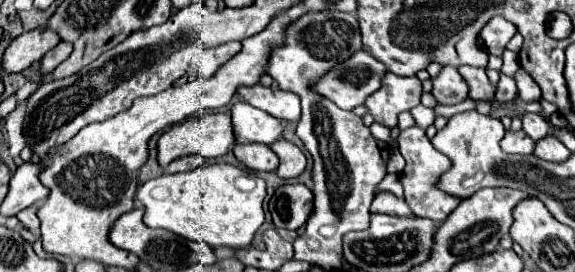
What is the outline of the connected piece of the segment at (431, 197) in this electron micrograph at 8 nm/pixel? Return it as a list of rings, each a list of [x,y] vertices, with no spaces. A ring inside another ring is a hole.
[[[417,126],[401,130],[399,150],[401,150],[401,154],[407,162],[407,166],[401,174],[401,184],[405,188],[405,200],[407,200],[409,208],[413,210],[415,216],[423,216],[423,218],[431,218],[435,222],[443,222],[461,204],[461,198],[453,198],[451,194],[445,194],[443,190],[437,190],[437,182],[439,182],[441,174],[445,174],[445,168],[451,166],[449,158],[445,154],[441,154],[431,144],[431,140],[425,136],[425,130],[421,130]]]

